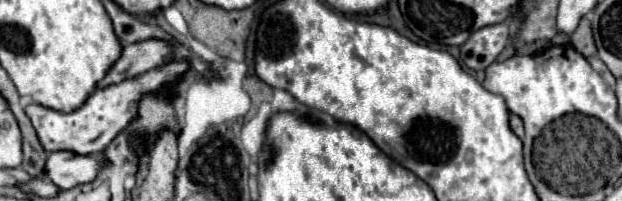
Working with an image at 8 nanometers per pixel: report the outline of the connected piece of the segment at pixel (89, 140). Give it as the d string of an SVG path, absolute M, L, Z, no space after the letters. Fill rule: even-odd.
M173 61L173 63L161 65L157 69L151 69L145 75L139 75L135 79L127 79L123 83L109 85L105 89L97 89L85 99L85 103L79 109L75 109L71 113L55 111L55 109L43 107L43 105L29 105L29 107L25 107L25 113L29 115L29 119L37 131L39 143L43 145L43 149L47 153L51 153L51 151L71 151L75 155L101 153L103 147L107 147L107 143L111 143L111 139L115 139L115 135L121 129L125 129L129 125L129 121L135 117L137 103L143 93L161 91L167 83L173 83L185 69L187 69L187 63Z

